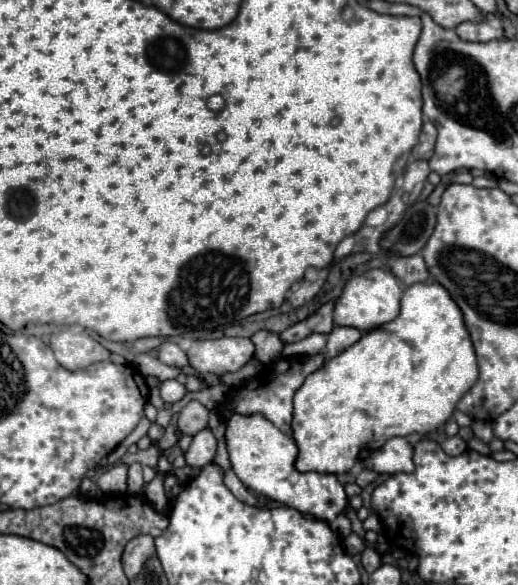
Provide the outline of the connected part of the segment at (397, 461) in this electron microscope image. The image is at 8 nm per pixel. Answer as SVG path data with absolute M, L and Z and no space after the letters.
M405 437L389 439L379 451L365 451L363 465L377 473L413 473L413 445Z

